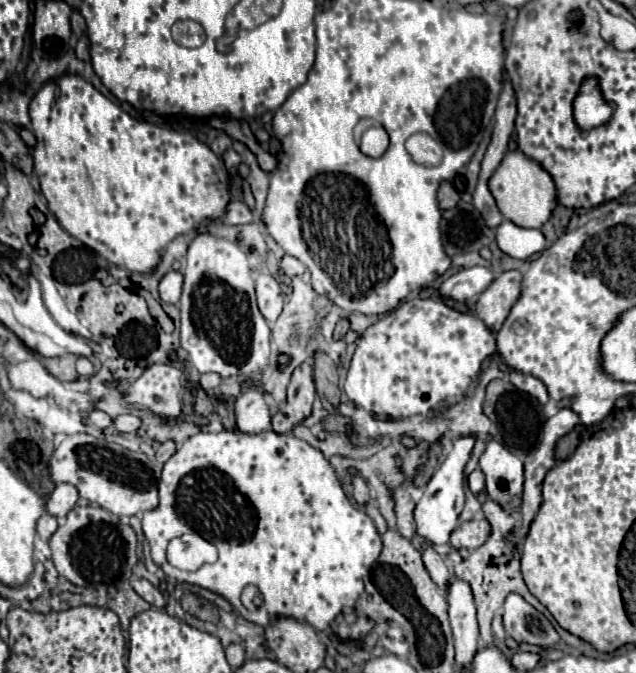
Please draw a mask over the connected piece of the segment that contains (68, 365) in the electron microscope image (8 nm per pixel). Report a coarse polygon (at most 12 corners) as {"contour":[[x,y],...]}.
{"contour":[[75,355],[43,359],[59,381],[75,381]]}

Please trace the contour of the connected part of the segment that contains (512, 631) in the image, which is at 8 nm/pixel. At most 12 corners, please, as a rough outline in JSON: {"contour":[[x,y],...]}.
{"contour":[[521,595],[505,599],[503,625],[517,643],[559,641],[545,615]]}

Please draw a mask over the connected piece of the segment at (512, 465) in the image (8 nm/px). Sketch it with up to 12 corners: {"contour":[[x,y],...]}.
{"contour":[[491,439],[481,455],[489,499],[517,507],[523,463]]}

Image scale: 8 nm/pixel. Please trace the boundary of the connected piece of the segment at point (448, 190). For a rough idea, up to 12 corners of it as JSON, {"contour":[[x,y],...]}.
{"contour":[[449,181],[439,187],[437,199],[441,209],[459,203],[459,193]]}

